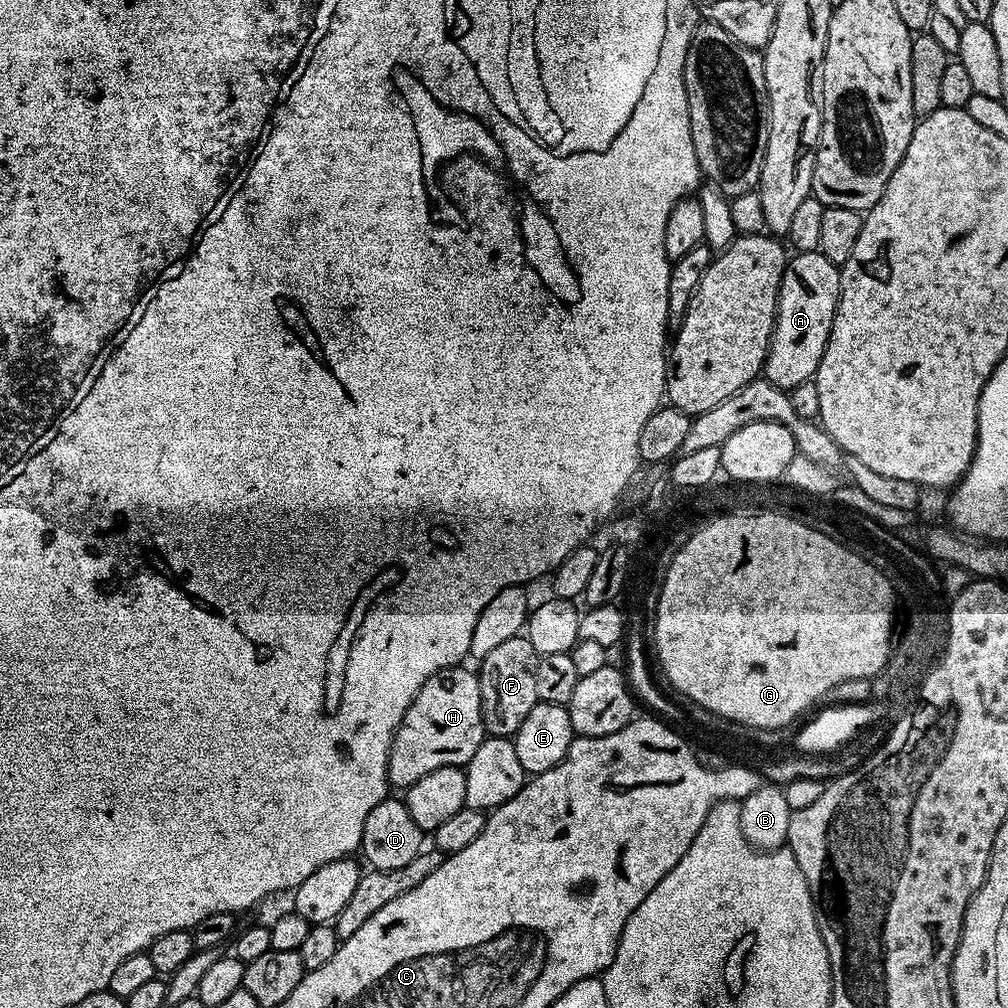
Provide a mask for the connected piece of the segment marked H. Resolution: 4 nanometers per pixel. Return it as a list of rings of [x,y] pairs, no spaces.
[[[456,665],[431,675],[403,716],[388,759],[388,781],[393,789],[406,790],[430,774],[436,764],[468,763],[486,739],[479,675],[464,667]]]

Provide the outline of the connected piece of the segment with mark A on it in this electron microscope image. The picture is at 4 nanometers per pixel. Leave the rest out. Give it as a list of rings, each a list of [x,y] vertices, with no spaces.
[[[818,250],[815,252],[796,252],[789,259],[782,274],[780,293],[776,299],[776,328],[772,332],[772,341],[768,343],[768,357],[764,359],[763,379],[785,390],[797,388],[802,382],[815,377],[830,338],[834,314],[840,297],[840,268],[830,258]]]

